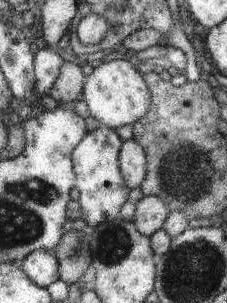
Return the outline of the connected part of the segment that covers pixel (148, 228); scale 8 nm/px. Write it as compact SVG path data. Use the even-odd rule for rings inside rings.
M144 196L138 202L135 224L143 236L153 236L166 227L170 205L161 196Z

